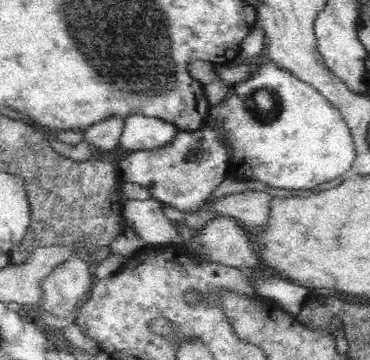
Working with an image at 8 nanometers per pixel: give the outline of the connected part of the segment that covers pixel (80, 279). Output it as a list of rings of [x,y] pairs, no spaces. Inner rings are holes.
[[[74,256],[58,265],[42,282],[45,301],[39,310],[57,318],[75,313],[80,301],[90,296],[96,282],[89,264],[89,260]]]

